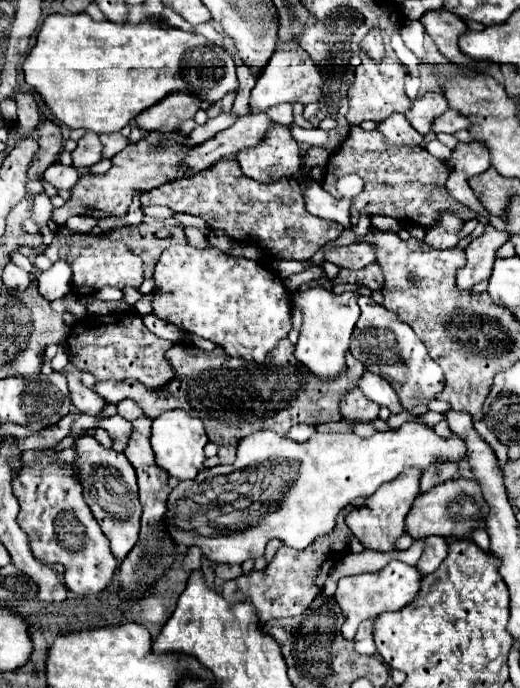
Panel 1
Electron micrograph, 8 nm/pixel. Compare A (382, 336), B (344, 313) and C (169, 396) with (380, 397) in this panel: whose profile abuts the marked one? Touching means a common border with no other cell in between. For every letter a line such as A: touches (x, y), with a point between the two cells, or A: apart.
A: touches (390, 384)
B: apart
C: touches (360, 377)

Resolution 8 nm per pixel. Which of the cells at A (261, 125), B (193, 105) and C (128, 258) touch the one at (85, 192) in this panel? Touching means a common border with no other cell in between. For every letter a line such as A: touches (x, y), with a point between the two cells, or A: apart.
A: touches (186, 165)
B: touches (161, 131)
C: apart

